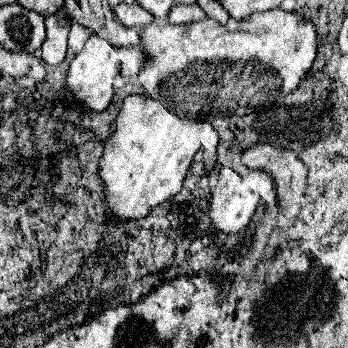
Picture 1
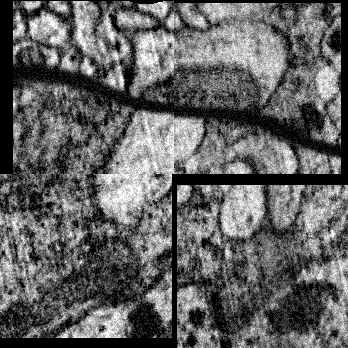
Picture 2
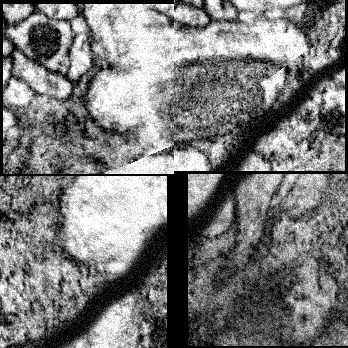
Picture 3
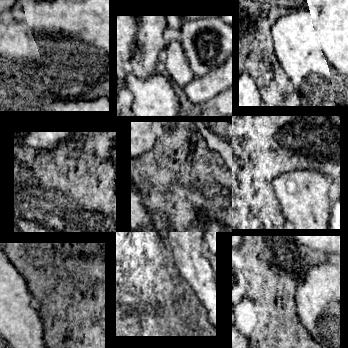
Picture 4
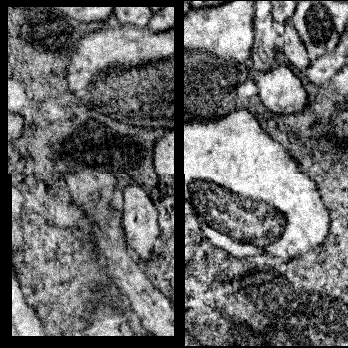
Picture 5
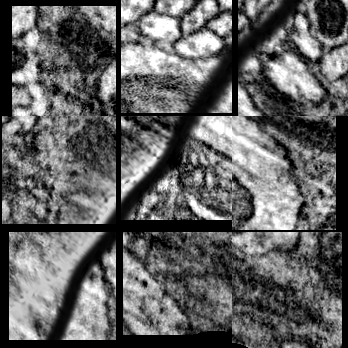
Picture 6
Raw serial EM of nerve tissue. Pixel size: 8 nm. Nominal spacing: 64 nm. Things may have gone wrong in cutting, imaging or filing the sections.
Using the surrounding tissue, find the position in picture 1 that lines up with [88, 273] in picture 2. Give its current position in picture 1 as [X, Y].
[80, 286]

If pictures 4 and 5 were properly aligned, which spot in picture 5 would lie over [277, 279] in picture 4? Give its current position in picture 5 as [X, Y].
[36, 54]

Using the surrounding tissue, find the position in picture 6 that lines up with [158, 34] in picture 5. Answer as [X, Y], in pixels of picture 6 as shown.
[185, 55]

